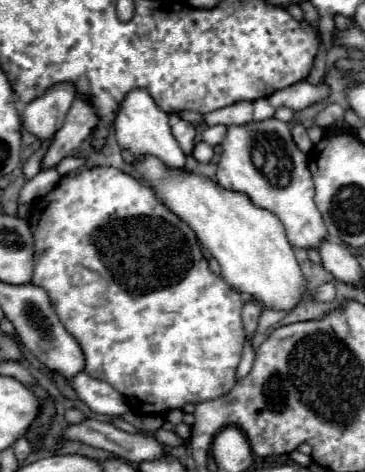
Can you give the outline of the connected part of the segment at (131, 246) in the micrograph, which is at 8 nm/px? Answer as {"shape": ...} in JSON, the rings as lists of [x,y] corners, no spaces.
{"shape":[[[93,166],[93,168],[81,170],[79,174],[65,174],[65,176],[77,176],[77,178],[61,178],[59,184],[43,198],[45,206],[39,212],[39,218],[37,214],[33,214],[31,232],[33,232],[35,270],[33,270],[31,284],[43,288],[49,294],[55,314],[59,316],[67,332],[71,332],[71,336],[75,336],[75,340],[83,348],[85,372],[91,378],[103,380],[111,384],[115,390],[123,392],[133,412],[139,416],[165,414],[171,408],[183,408],[187,402],[199,404],[203,400],[213,400],[215,396],[227,394],[235,384],[235,368],[243,352],[243,340],[245,340],[243,326],[241,326],[243,300],[241,300],[241,294],[235,288],[231,288],[223,276],[217,276],[211,272],[209,262],[205,260],[201,246],[195,238],[195,232],[181,218],[177,218],[163,202],[159,202],[151,188],[147,188],[143,182],[139,182],[137,178],[117,168]]]}

